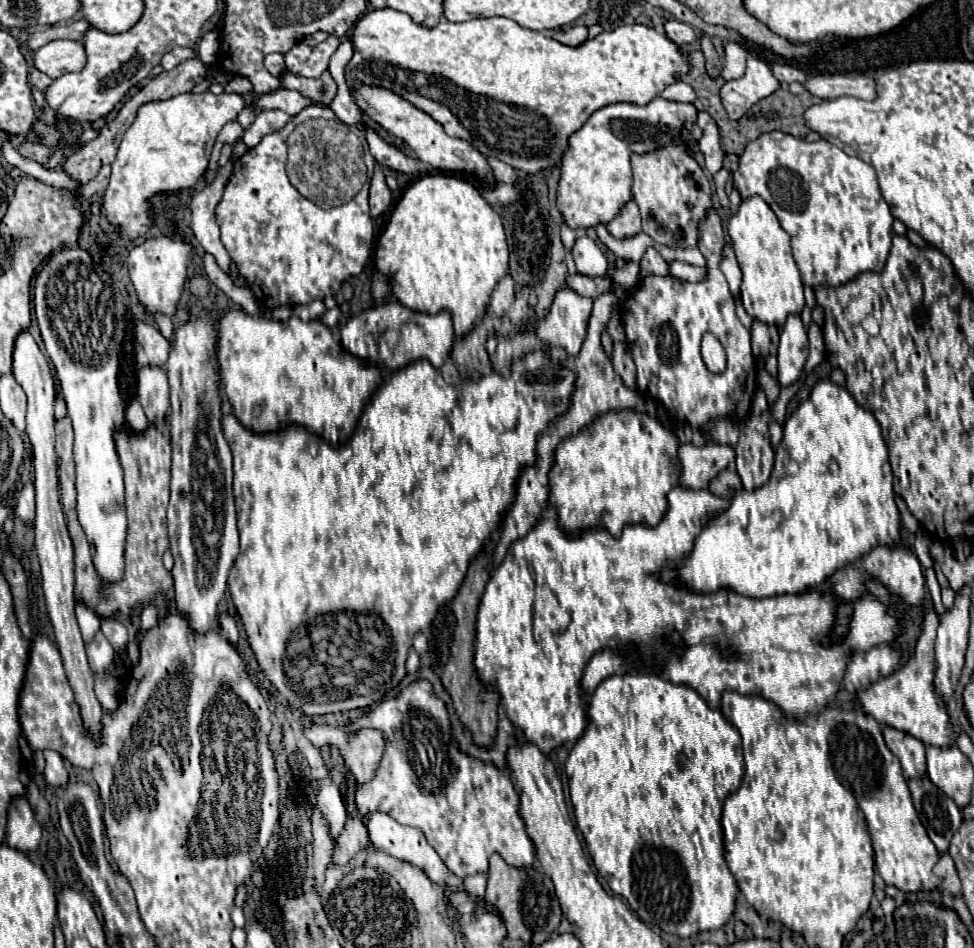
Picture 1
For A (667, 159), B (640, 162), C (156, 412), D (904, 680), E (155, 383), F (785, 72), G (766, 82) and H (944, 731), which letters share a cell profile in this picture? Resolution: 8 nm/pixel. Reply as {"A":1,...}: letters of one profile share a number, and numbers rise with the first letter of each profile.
{"A":1,"B":1,"C":2,"D":3,"E":2,"F":4,"G":5,"H":3}

